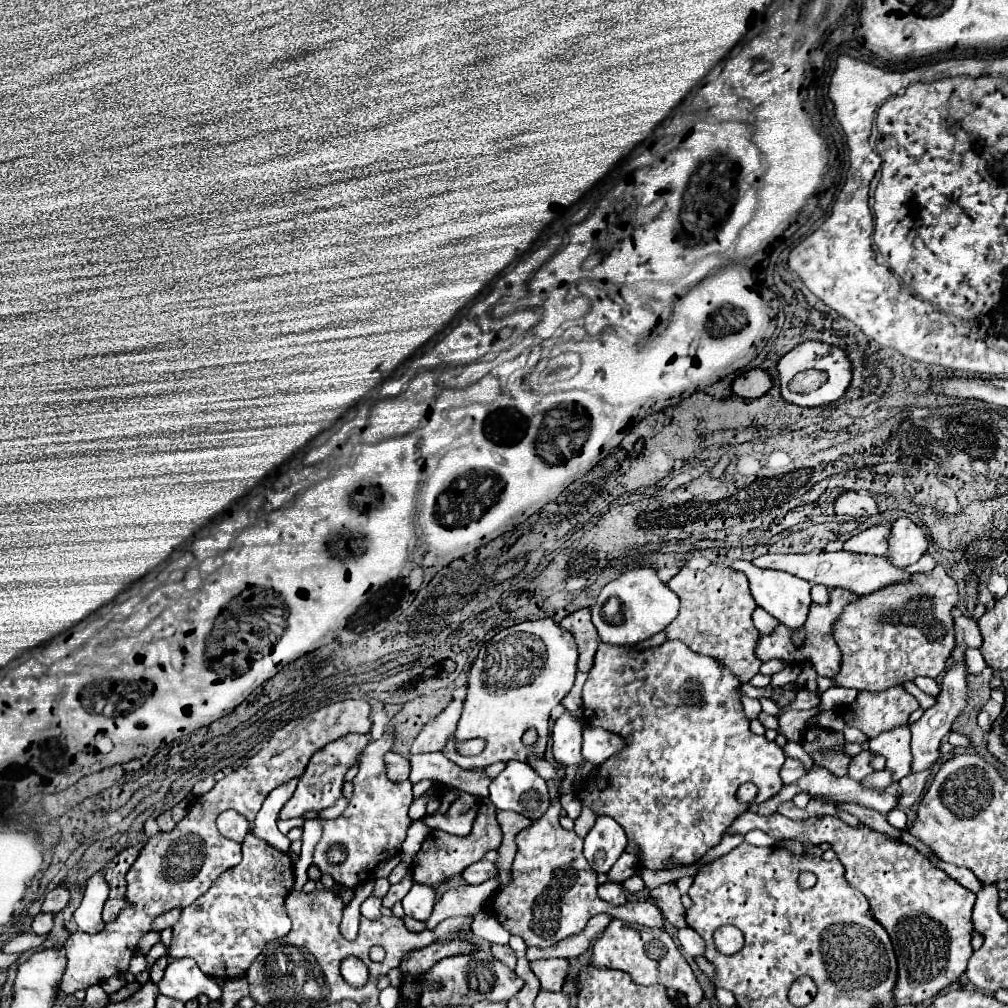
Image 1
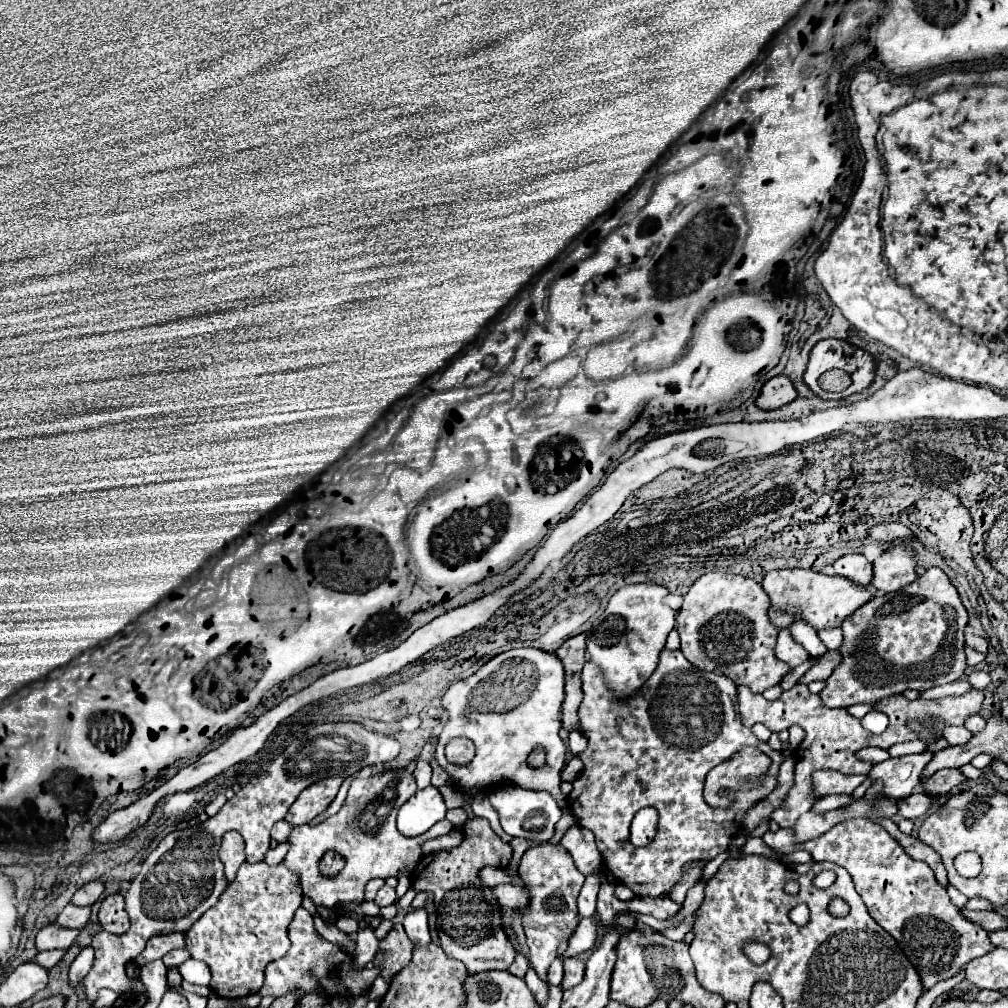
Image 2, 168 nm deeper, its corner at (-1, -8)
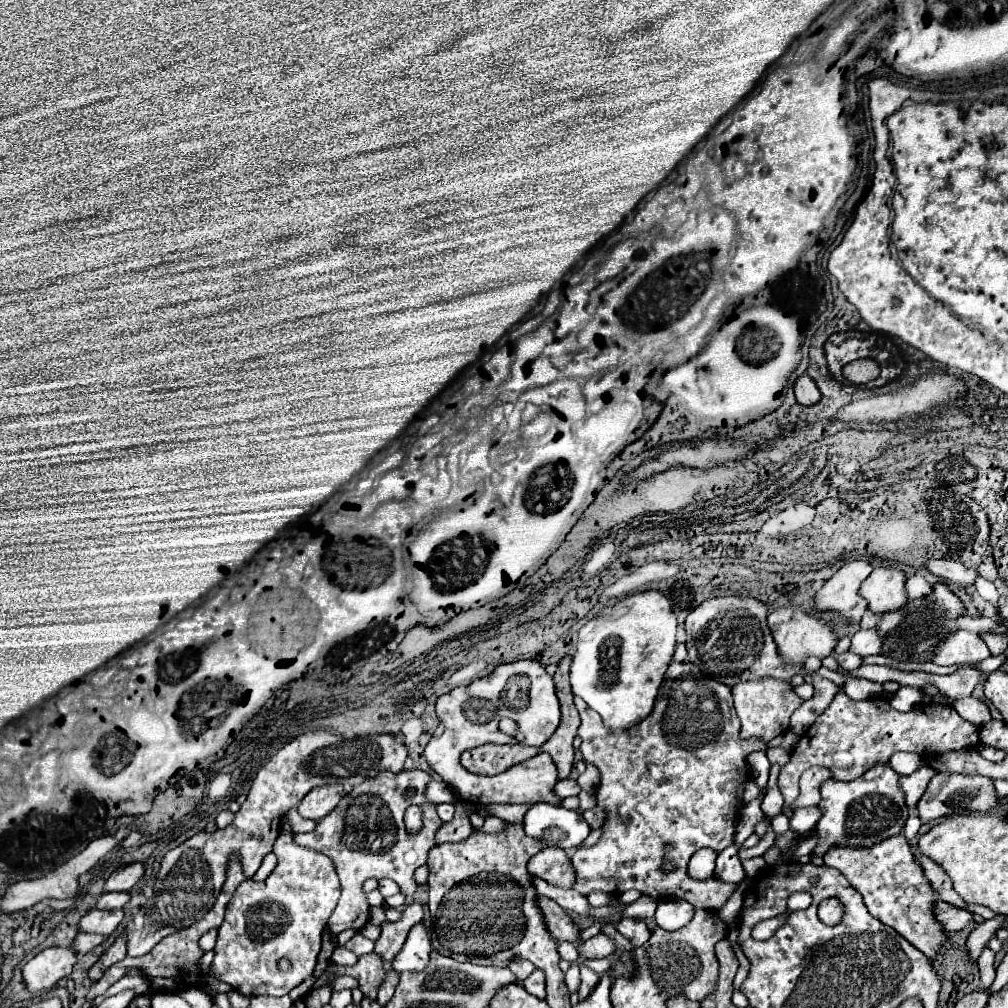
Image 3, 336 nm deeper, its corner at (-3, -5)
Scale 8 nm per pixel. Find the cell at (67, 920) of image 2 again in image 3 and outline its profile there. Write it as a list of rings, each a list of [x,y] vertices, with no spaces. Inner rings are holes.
[[[112,891],[112,893],[106,893],[98,899],[96,907],[98,909],[116,909],[116,907],[124,907],[128,905],[130,901],[130,891]]]

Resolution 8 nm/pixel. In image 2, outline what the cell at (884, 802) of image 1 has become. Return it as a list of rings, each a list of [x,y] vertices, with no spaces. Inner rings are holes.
[[[920,790],[918,794],[910,794],[910,796],[902,798],[902,800],[898,800],[896,802],[896,810],[898,810],[898,814],[902,814],[902,818],[916,820],[922,814],[926,814],[930,804],[932,804],[932,798],[926,792]]]

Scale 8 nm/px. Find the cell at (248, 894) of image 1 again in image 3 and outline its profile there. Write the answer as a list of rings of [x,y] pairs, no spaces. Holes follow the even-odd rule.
[[[280,833],[272,851],[278,857],[274,871],[262,883],[246,879],[236,889],[214,947],[214,971],[246,997],[282,997],[312,975],[324,927],[340,897],[340,881],[328,857],[298,845],[292,833]],[[280,959],[290,961],[290,969],[278,969]]]

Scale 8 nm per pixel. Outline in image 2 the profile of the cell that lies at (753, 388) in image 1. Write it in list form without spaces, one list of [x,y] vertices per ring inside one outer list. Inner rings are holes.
[[[774,376],[768,382],[764,382],[758,398],[756,398],[756,406],[762,410],[774,410],[780,408],[788,402],[792,402],[796,398],[796,390],[790,384],[790,380],[786,376]]]

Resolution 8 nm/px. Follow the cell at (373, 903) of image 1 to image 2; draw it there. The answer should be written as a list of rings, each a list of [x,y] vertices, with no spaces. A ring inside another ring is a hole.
[[[366,926],[364,930],[356,932],[356,952],[354,952],[354,962],[358,962],[358,966],[366,966],[366,962],[372,960],[374,952],[378,950],[380,940],[374,934],[372,926]]]

